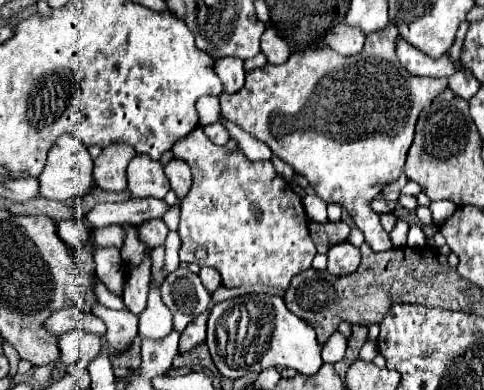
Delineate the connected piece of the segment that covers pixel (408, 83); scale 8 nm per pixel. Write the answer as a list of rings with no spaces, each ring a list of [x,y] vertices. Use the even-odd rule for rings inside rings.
[[[389,24],[387,32],[377,32],[375,36],[369,36],[369,38],[365,40],[365,48],[363,48],[359,54],[355,54],[355,56],[339,56],[339,54],[333,52],[331,48],[323,48],[323,52],[311,52],[311,50],[307,48],[305,52],[295,52],[295,54],[291,54],[285,64],[279,64],[279,66],[267,64],[267,66],[263,66],[263,68],[255,68],[253,72],[247,74],[245,86],[243,86],[239,92],[235,92],[235,94],[225,94],[225,92],[223,92],[223,94],[219,96],[221,116],[223,116],[223,118],[235,122],[241,130],[245,130],[245,132],[251,134],[253,138],[265,142],[265,144],[271,148],[271,152],[273,152],[277,158],[281,158],[283,162],[287,162],[297,174],[301,174],[301,176],[309,182],[309,186],[311,186],[327,204],[329,204],[329,202],[335,202],[335,204],[343,206],[343,208],[351,214],[355,226],[365,234],[365,242],[367,242],[373,250],[377,250],[377,252],[381,252],[381,250],[383,250],[383,252],[385,252],[385,250],[391,250],[393,244],[391,244],[389,234],[387,234],[387,232],[383,230],[383,226],[379,224],[379,214],[375,214],[375,212],[369,208],[369,202],[371,202],[387,184],[391,184],[391,182],[395,182],[395,180],[399,178],[399,174],[403,172],[403,164],[405,164],[407,150],[409,150],[411,140],[413,140],[413,134],[415,134],[415,122],[417,122],[419,112],[421,112],[423,108],[427,108],[427,104],[431,104],[431,100],[433,100],[439,92],[443,92],[443,90],[447,88],[447,78],[417,78],[417,76],[411,76],[411,74],[399,64],[399,60],[397,60],[397,56],[395,56],[395,40],[397,40],[397,38],[399,38],[397,28],[395,28],[393,24]]]

